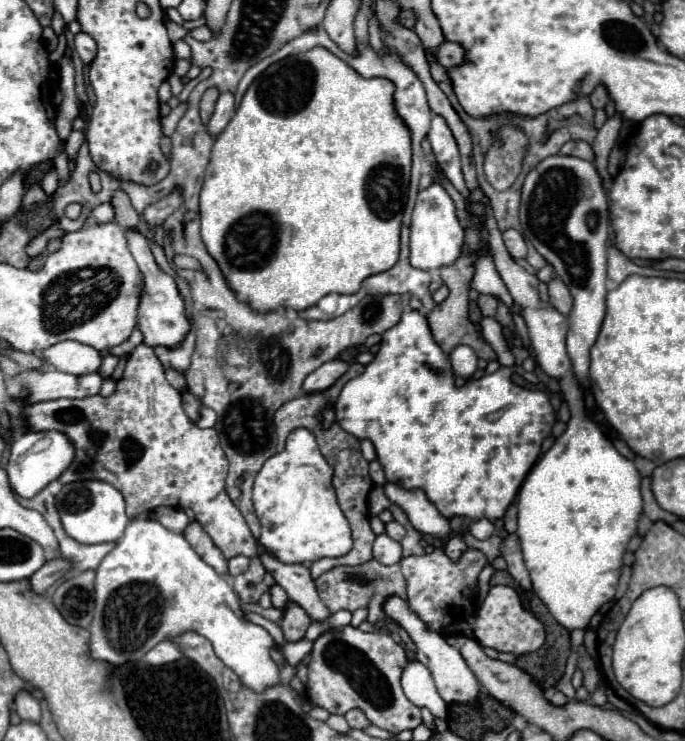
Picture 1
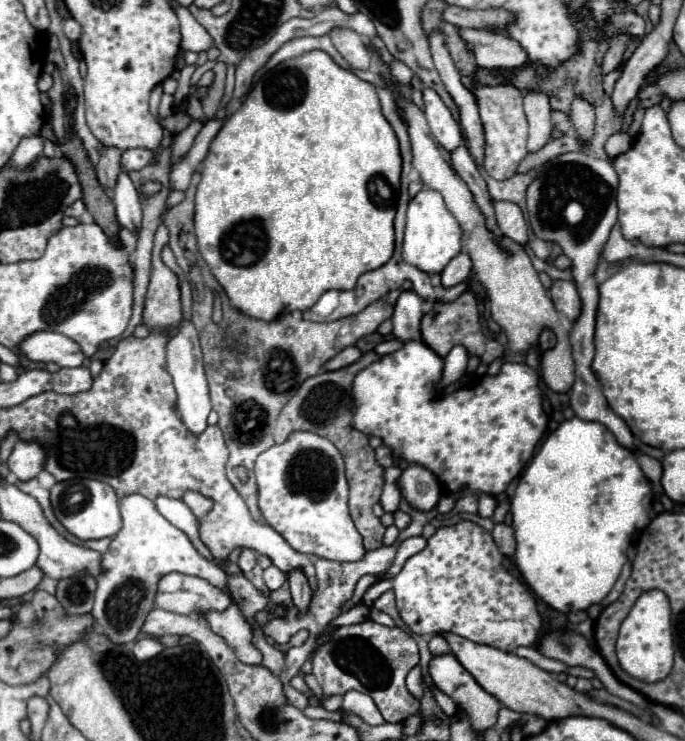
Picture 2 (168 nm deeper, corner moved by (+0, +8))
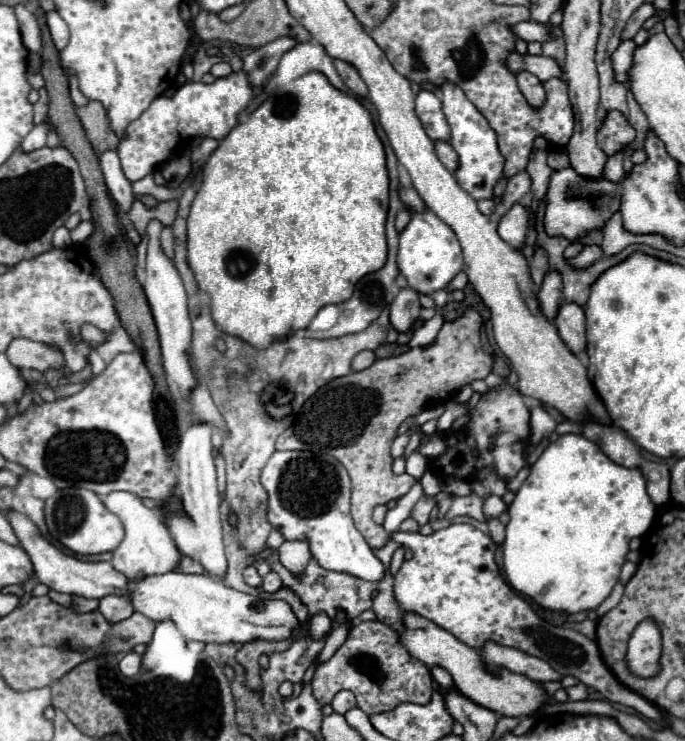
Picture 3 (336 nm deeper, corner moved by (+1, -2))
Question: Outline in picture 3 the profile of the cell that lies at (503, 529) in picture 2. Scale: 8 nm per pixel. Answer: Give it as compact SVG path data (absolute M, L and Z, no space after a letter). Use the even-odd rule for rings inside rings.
M488 520L488 528L490 528L490 538L496 544L504 542L504 526L500 524L500 520Z

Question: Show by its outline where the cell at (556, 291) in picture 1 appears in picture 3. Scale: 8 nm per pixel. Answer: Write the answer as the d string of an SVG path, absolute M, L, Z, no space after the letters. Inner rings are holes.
M562 302L558 308L558 314L554 318L554 324L558 328L560 338L566 342L566 346L578 354L586 346L586 324L584 324L584 310L582 306L574 302Z

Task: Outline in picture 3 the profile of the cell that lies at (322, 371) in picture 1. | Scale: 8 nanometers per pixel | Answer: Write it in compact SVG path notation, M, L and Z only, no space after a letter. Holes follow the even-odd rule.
M370 350L360 352L360 354L356 354L356 356L354 356L354 360L352 360L352 370L354 370L354 372L364 370L364 368L368 368L368 366L370 366L374 360L376 360L374 352L370 352Z

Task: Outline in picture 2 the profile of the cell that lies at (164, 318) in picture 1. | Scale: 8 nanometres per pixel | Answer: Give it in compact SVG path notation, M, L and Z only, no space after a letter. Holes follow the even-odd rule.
M121 172L117 176L115 186L111 188L111 196L113 196L119 224L127 230L135 230L135 232L141 230L141 200L127 172Z

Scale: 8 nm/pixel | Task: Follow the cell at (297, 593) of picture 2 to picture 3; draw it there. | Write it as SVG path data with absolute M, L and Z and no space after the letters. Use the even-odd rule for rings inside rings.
M284 542L278 550L278 556L282 566L288 568L290 574L302 574L312 558L306 542Z

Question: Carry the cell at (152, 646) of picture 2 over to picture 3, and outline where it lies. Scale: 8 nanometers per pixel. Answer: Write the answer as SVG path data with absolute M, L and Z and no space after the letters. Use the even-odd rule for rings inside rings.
M128 652L128 654L120 660L120 670L122 670L126 676L138 674L140 668L142 668L142 656L136 654L136 652Z

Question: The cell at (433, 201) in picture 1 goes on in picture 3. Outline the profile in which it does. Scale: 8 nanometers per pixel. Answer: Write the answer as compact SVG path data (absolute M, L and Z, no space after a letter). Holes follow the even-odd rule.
M432 210L412 214L412 220L400 234L397 266L408 280L408 286L422 294L432 294L446 288L446 284L462 270L462 250L450 226L446 226Z

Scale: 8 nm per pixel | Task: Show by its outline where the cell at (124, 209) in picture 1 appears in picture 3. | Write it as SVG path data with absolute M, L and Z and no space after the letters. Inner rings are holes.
M88 102L82 108L76 108L76 114L86 130L86 136L90 138L90 144L94 146L94 152L100 156L106 150L118 148L118 136L110 130L106 110L100 102Z

